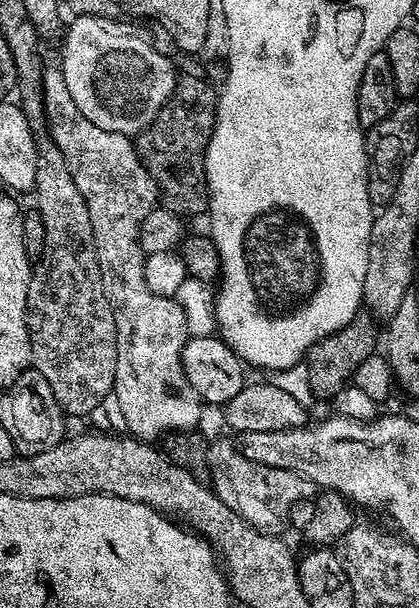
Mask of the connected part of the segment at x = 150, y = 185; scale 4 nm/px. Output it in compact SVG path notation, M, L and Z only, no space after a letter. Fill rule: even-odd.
M60 68L46 69L42 73L41 91L45 97L45 117L51 136L55 144L59 144L59 152L67 156L67 168L71 168L71 176L75 176L75 184L79 184L79 192L83 192L83 200L87 200L87 212L91 216L103 292L115 316L117 363L112 395L118 398L119 405L123 408L126 421L124 429L132 437L150 444L178 432L192 431L196 427L193 425L201 418L203 403L195 388L191 386L191 380L187 380L181 363L183 348L191 337L187 320L176 297L164 298L151 292L145 279L147 256L141 247L141 225L147 212L158 209L157 182L142 164L134 139L130 135L107 132L99 128L99 124L91 124L91 120L87 120L87 116L83 116L83 112L75 108L75 100L71 100L71 92L67 92L67 80L63 80Z

